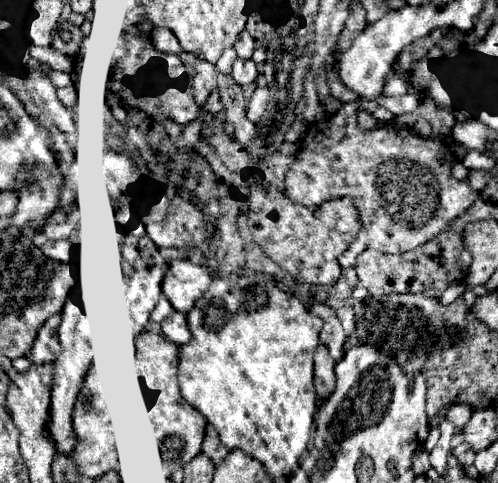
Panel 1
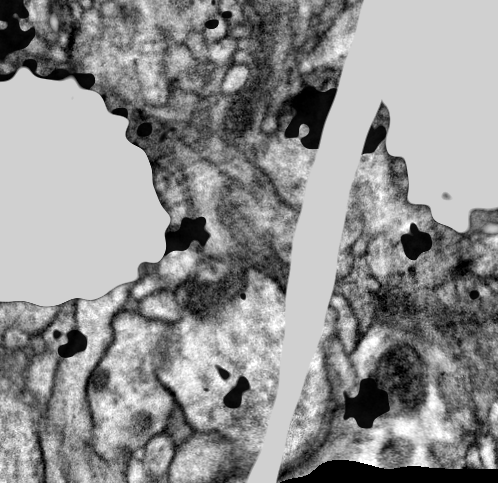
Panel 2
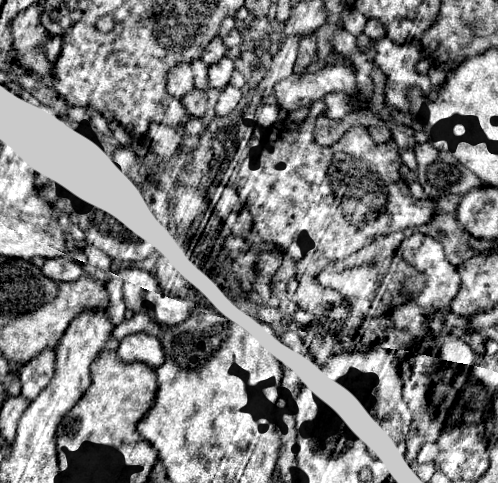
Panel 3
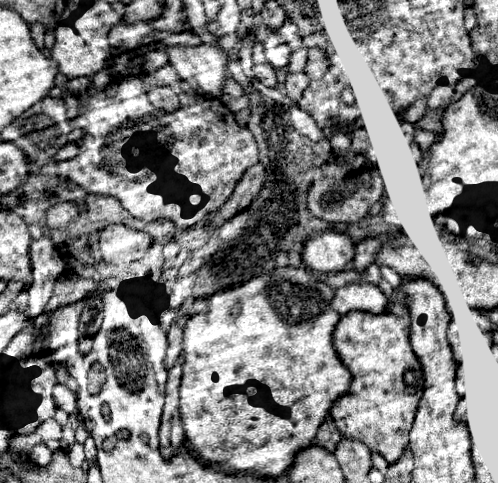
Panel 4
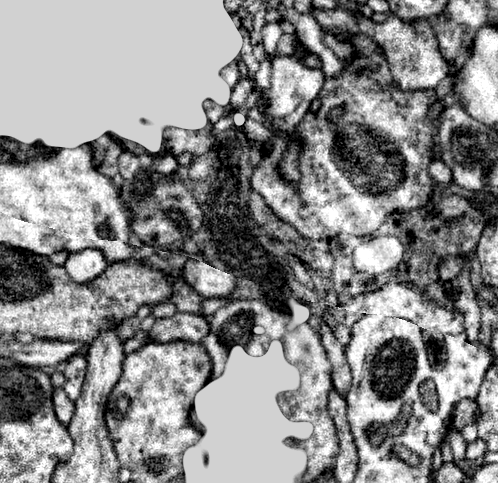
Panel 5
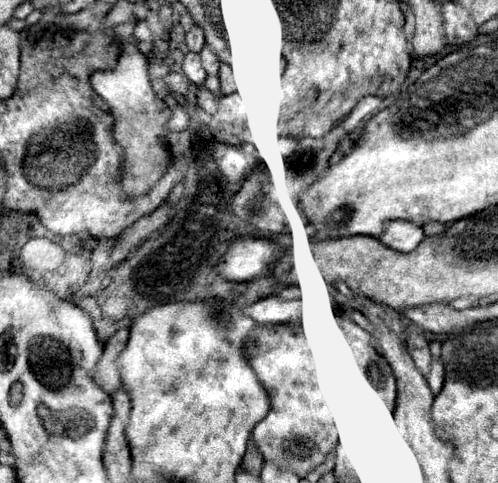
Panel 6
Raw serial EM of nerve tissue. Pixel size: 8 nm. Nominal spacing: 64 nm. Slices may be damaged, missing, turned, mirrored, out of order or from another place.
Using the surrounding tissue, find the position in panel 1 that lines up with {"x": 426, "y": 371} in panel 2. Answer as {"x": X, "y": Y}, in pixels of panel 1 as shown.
{"x": 400, "y": 381}

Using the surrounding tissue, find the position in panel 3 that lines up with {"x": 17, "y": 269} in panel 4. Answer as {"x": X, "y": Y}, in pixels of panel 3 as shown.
{"x": 469, "y": 305}

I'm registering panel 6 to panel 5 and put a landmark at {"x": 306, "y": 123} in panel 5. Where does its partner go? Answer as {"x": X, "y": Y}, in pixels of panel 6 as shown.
{"x": 119, "y": 121}

